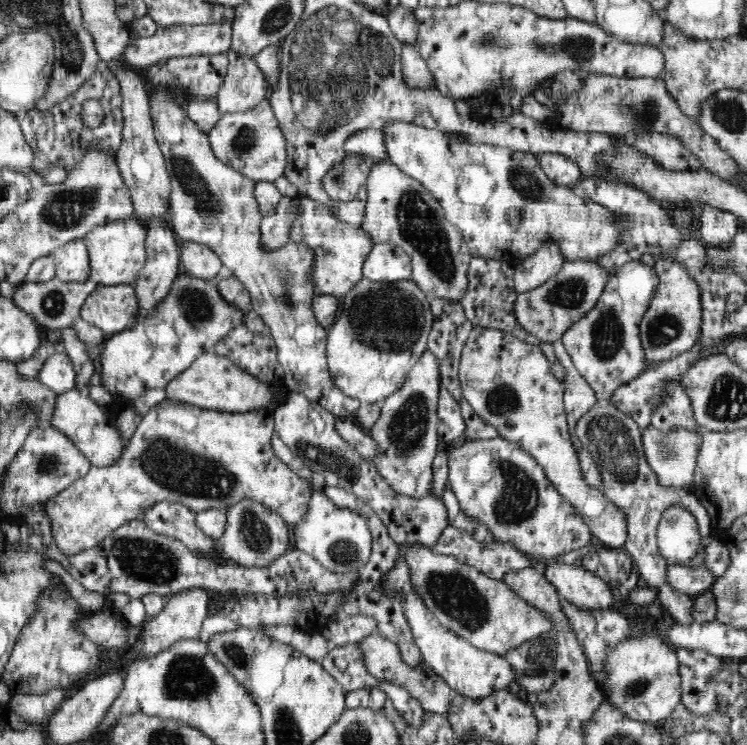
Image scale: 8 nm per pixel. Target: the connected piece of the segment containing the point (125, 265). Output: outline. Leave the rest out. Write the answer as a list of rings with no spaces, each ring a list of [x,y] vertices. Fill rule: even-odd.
[[[128,218],[112,221],[107,225],[95,226],[91,233],[83,238],[89,252],[89,279],[97,285],[129,285],[142,272],[147,261],[147,230],[143,221]]]

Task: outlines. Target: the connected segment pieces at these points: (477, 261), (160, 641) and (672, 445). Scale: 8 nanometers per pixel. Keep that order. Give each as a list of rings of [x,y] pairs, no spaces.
[[[474,257],[470,259],[468,269],[468,290],[462,298],[461,304],[468,321],[473,326],[491,327],[503,331],[506,334],[512,334],[519,340],[531,342],[534,341],[529,333],[516,321],[516,317],[512,316],[511,308],[507,306],[507,302],[516,300],[516,292],[514,292],[513,278],[508,278],[502,268],[501,262],[490,257]]]
[[[203,588],[183,590],[168,597],[164,602],[163,610],[143,625],[144,645],[141,650],[143,658],[150,658],[179,640],[202,638],[202,626],[208,614],[208,606],[210,606],[210,596]]]
[[[651,425],[641,430],[642,452],[649,468],[657,477],[657,484],[665,489],[677,488],[688,490],[694,489],[692,480],[695,478],[696,460],[702,445],[702,436],[697,432],[676,428],[674,432],[660,432]]]

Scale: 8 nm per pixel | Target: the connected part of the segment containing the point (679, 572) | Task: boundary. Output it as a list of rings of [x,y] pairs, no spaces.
[[[704,562],[696,567],[669,563],[668,576],[670,576],[671,585],[677,591],[693,596],[710,591],[712,584],[717,580],[711,568],[706,567]]]

